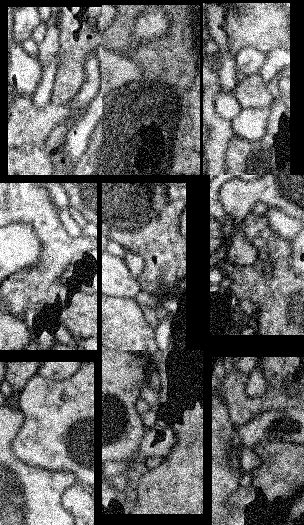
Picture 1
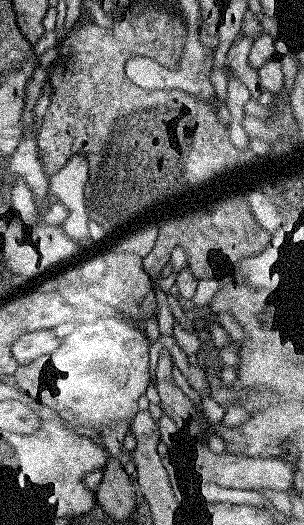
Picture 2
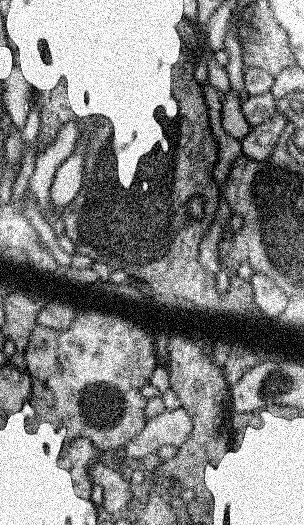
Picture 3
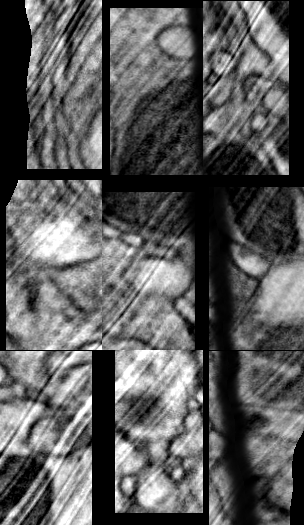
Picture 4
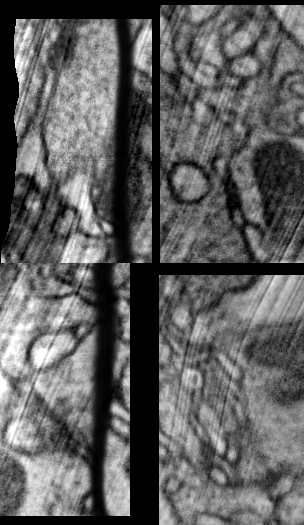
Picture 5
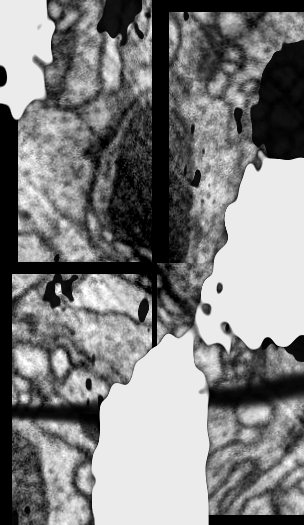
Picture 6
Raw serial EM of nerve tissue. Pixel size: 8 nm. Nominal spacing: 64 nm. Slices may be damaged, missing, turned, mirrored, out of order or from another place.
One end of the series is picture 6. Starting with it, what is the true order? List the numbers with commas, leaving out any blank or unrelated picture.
6, 1, 3, 4, 2, 5

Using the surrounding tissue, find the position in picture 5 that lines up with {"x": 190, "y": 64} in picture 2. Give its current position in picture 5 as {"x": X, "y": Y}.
{"x": 145, "y": 44}

